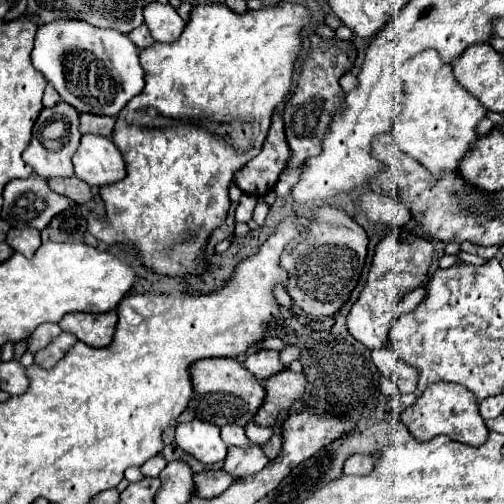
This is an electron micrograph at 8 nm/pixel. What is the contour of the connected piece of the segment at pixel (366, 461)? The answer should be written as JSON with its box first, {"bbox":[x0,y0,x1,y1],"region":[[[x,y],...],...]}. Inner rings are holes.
{"bbox":[344,454,378,476],"region":[[[354,454],[344,464],[344,474],[358,474],[366,476],[374,470],[374,464],[378,460],[378,454]]]}

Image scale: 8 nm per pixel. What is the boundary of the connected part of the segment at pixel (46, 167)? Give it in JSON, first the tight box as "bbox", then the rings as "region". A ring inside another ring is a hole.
{"bbox":[22,102,80,178],"region":[[[60,102],[54,108],[46,108],[40,112],[40,118],[34,124],[32,130],[32,140],[28,148],[22,152],[24,162],[28,162],[36,174],[44,178],[68,178],[74,176],[72,168],[72,154],[76,152],[80,144],[80,132],[78,132],[78,112],[68,106],[66,102]]]}

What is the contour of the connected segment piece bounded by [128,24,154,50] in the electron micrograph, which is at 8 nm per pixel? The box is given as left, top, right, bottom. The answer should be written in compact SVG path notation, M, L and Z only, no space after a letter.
M144 24L138 26L138 28L134 28L134 30L128 34L128 38L130 38L140 50L154 44L154 40L152 40L152 36L150 36L150 32L148 32L148 28L146 28Z

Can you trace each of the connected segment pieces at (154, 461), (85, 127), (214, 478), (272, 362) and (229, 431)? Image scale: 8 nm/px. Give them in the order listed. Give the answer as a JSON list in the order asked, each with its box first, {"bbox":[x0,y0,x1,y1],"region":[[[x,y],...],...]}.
[{"bbox":[140,454,166,476],"region":[[[158,454],[158,456],[152,456],[150,460],[146,460],[146,462],[140,466],[140,472],[142,472],[144,476],[158,476],[160,470],[164,470],[164,466],[166,466],[166,462],[164,462],[164,458],[160,458],[160,454]]]},{"bbox":[80,114,114,136],"region":[[[80,114],[80,132],[82,134],[100,134],[110,136],[114,128],[114,118],[108,116],[92,116],[92,114]]]},{"bbox":[192,470,234,498],"region":[[[206,470],[194,474],[192,480],[194,480],[192,496],[200,496],[200,498],[214,498],[234,482],[230,474],[224,474],[224,470]]]},{"bbox":[244,350,284,380],"region":[[[260,350],[260,352],[254,352],[254,354],[246,356],[244,366],[246,366],[256,378],[260,378],[260,380],[266,380],[266,378],[270,378],[272,374],[284,370],[284,366],[282,366],[276,350]]]},{"bbox":[220,424,252,448],"region":[[[228,424],[224,428],[220,428],[222,432],[222,440],[226,446],[236,446],[236,448],[248,448],[252,446],[252,442],[248,440],[248,436],[244,434],[244,428],[236,426],[236,424]]]}]

